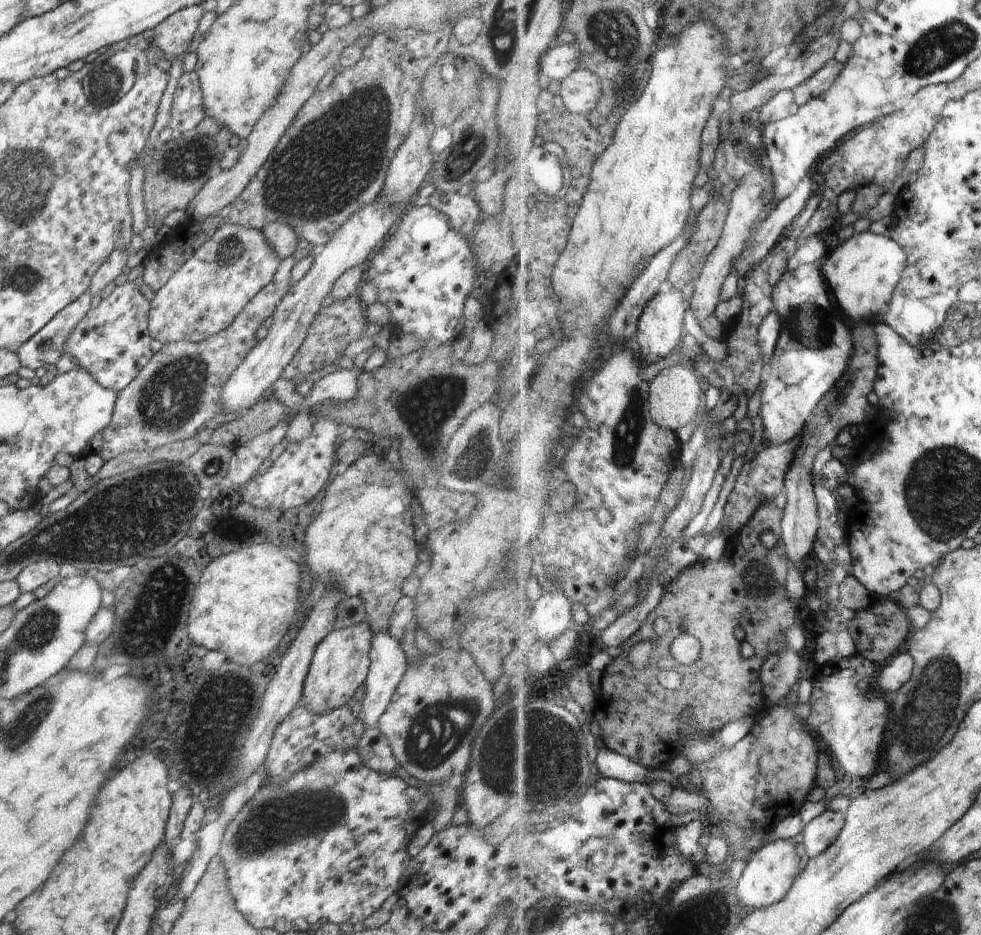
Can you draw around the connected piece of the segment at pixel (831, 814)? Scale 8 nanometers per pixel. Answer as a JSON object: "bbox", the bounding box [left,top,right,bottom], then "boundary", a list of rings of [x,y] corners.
{"bbox":[803,809,847,861],"boundary":[[[826,809],[803,830],[803,844],[805,860],[808,861],[825,850],[828,850],[845,830],[847,817],[845,813]]]}

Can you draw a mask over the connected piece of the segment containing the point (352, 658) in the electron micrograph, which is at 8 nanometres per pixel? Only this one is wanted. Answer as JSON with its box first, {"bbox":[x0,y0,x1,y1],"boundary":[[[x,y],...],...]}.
{"bbox":[302,624,372,715],"boundary":[[[358,624],[343,629],[334,629],[315,648],[304,684],[302,700],[304,708],[321,715],[346,705],[358,686],[365,683],[371,663],[369,652],[372,628]]]}

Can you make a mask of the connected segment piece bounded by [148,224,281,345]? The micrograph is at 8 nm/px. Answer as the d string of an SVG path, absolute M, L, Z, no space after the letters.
M222 225L198 250L175 272L150 301L148 330L153 339L163 345L178 341L199 343L206 337L228 328L244 307L274 278L280 259L270 246L263 231L247 229L242 225Z

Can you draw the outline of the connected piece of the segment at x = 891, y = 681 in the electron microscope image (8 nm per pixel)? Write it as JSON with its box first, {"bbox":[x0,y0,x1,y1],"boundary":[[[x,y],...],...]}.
{"bbox":[880,652,916,692],"boundary":[[[902,652],[894,660],[892,664],[888,664],[880,676],[880,684],[886,692],[900,692],[910,683],[914,676],[916,668],[916,659],[910,652]]]}

